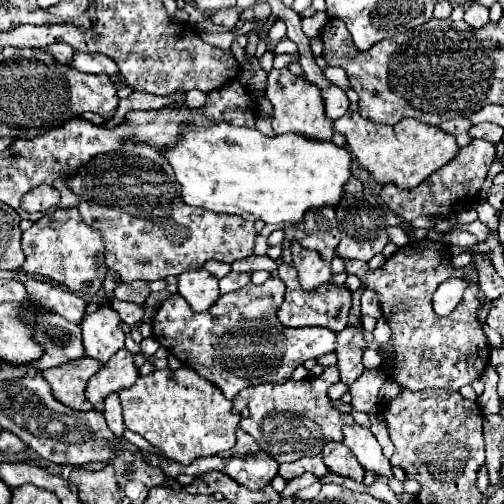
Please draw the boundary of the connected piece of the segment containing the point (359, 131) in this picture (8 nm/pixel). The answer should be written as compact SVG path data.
M346 112L344 118L334 122L334 130L346 136L346 144L354 160L382 186L394 184L398 188L416 188L432 172L452 160L460 150L450 134L438 126L430 126L412 118L404 118L394 126L382 126L364 120L358 112Z

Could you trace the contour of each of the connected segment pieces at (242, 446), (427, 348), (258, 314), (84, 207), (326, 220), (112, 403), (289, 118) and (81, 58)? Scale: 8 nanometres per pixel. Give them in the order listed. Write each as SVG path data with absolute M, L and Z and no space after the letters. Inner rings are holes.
M238 428L236 436L238 436L238 442L236 442L234 450L232 450L236 456L242 456L242 454L256 454L256 452L260 450L258 444L256 444L256 440L254 440L250 434L244 434L244 430Z
M428 238L412 240L406 246L398 248L398 252L376 270L370 270L368 262L362 260L344 260L346 272L356 274L362 284L374 290L380 298L382 316L388 318L388 324L392 328L390 342L394 344L398 362L392 380L408 390L426 390L430 386L458 390L480 378L488 365L490 346L478 320L478 308L482 306L482 302L476 300L476 272L472 266L454 270L452 256L440 256L442 246L442 242ZM412 246L420 250L424 248L426 252L412 254L408 252L408 248ZM454 276L470 276L470 284L460 304L448 316L438 316L432 308L432 294L444 280Z
M278 276L268 278L264 284L254 286L246 284L244 287L222 294L212 308L206 312L192 312L186 304L186 300L180 294L172 294L166 298L158 308L158 318L152 320L152 334L160 342L160 346L168 348L182 364L192 366L202 378L214 382L226 398L234 398L242 388L274 382L284 384L290 380L290 374L296 366L304 364L308 358L320 358L328 352L336 350L336 334L324 327L290 328L278 322L276 310L284 300L284 282Z
M126 144L118 152L94 156L72 180L68 180L68 186L82 198L78 206L82 220L104 238L106 268L114 270L126 284L134 280L162 280L166 276L178 276L188 268L202 268L208 260L232 264L254 254L254 240L258 236L254 222L244 220L242 216L208 212L184 204L180 184L172 180L172 166L152 146Z
M332 206L310 208L304 214L304 224L294 224L294 226L308 234L306 238L298 240L300 246L316 250L328 262L336 256L336 246L340 242L340 232L336 230L336 216L334 216Z
M108 394L104 400L104 418L108 422L108 428L114 432L114 436L122 436L124 422L122 422L122 406L118 394Z
M272 70L268 74L266 80L266 98L272 102L274 106L274 114L272 114L272 128L276 130L276 134L284 134L284 132L304 132L308 136L314 136L318 140L328 140L334 142L336 146L342 146L344 140L342 138L332 138L334 130L332 130L332 120L326 116L324 112L324 100L322 100L322 92L316 84L310 84L310 80L294 76L290 70Z
M76 52L72 66L80 72L86 72L86 74L108 74L108 76L118 76L120 74L116 62L108 56L102 56L102 54Z

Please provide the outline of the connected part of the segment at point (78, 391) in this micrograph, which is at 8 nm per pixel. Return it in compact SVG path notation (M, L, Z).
M80 358L72 364L62 364L56 368L48 368L42 372L44 380L50 384L52 394L56 394L56 400L60 400L64 406L72 410L92 410L92 404L84 398L84 388L88 378L98 372L102 364L92 358Z

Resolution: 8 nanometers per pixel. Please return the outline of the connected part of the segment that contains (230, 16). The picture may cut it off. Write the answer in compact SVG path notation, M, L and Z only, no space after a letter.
M226 8L226 10L214 12L210 18L212 18L212 22L214 22L214 24L222 24L222 26L234 26L234 24L240 20L240 14L236 12L236 8Z

